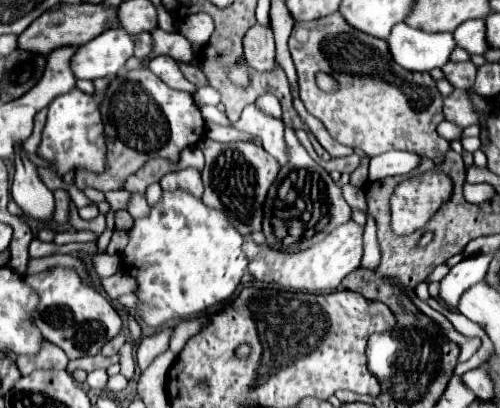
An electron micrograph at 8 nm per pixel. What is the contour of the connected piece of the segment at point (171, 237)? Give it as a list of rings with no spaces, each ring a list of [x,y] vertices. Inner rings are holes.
[[[182,188],[162,192],[162,198],[150,208],[150,212],[134,220],[134,226],[128,234],[130,240],[122,260],[124,268],[128,268],[128,274],[138,284],[134,292],[138,298],[136,316],[148,328],[160,328],[170,320],[194,316],[222,300],[228,300],[248,268],[248,258],[242,252],[244,238],[240,232],[236,232],[236,228],[232,228],[228,216],[216,208],[208,208],[200,198]]]

